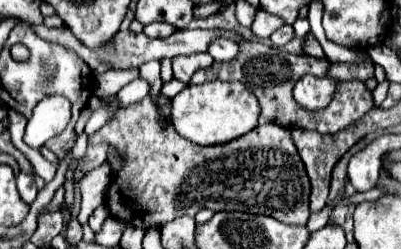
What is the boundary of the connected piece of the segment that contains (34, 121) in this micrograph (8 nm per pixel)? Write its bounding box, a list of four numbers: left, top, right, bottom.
[23,95,71,149]

